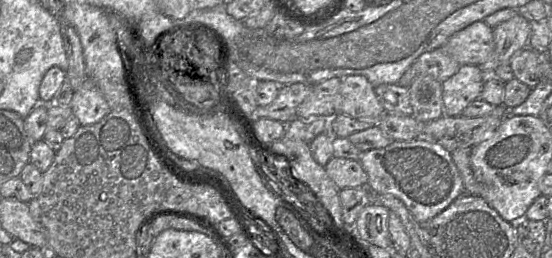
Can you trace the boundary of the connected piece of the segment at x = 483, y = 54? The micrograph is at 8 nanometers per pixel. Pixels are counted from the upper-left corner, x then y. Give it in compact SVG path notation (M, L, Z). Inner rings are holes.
M476 21L453 34L444 51L459 65L485 67L494 51L493 28L484 21Z

